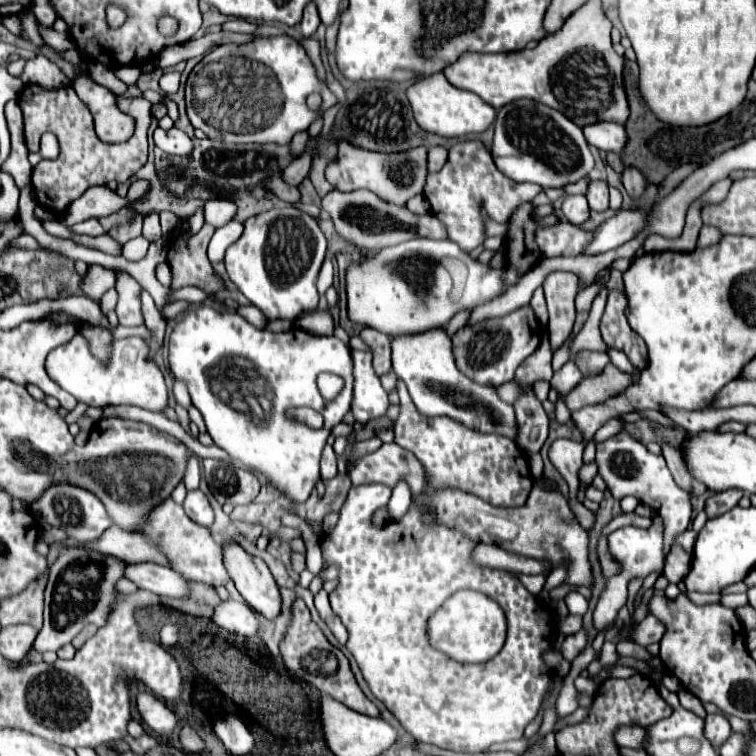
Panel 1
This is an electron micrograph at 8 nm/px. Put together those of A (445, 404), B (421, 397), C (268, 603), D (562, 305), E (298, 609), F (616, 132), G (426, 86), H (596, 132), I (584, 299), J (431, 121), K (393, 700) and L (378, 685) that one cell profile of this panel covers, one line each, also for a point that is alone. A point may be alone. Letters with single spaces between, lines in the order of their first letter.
A B
C
D
E
F H
G J
I
K L

